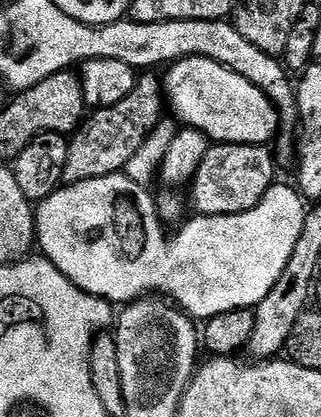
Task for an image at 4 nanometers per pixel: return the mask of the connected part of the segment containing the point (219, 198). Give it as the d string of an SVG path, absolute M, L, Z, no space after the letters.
M218 143L209 146L206 157L202 157L202 163L198 165L195 175L190 180L190 188L192 187L192 203L190 199L190 207L196 215L237 215L238 213L246 213L250 209L254 209L258 205L258 201L262 201L262 197L266 197L266 193L277 182L276 170L278 164L274 158L273 152L267 146L259 143Z

